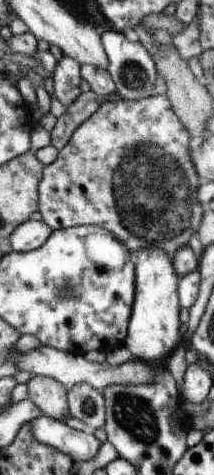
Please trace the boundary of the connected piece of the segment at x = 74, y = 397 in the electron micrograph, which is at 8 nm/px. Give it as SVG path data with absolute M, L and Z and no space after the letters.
M88 383L74 385L68 393L71 414L86 424L88 429L107 424L107 402L103 391Z

